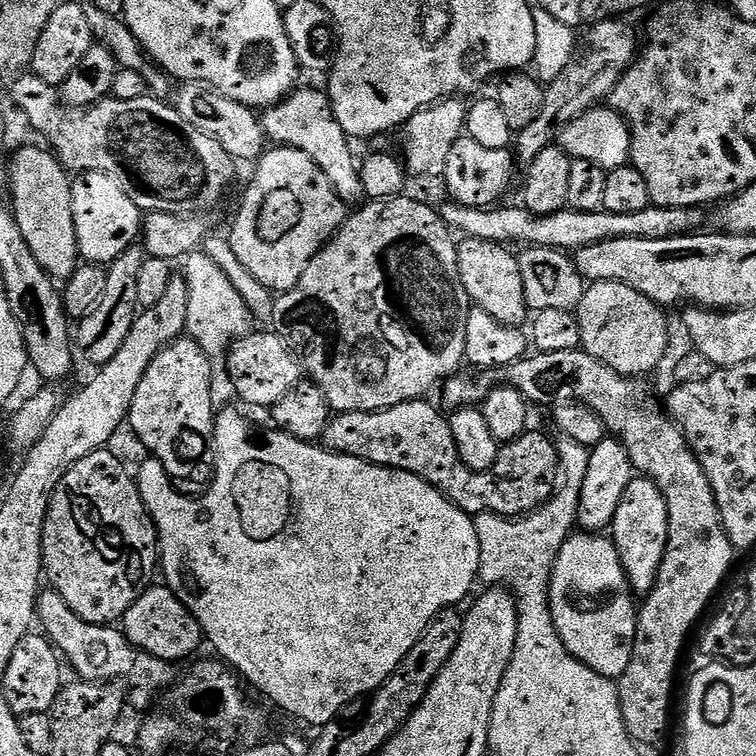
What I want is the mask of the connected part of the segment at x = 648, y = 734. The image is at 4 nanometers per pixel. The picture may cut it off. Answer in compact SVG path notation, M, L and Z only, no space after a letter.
M562 350L559 354L545 352L529 354L524 359L499 369L498 376L504 379L501 381L507 382L514 390L521 392L529 405L541 404L542 407L551 409L561 404L581 404L594 410L594 414L602 418L605 433L622 446L626 446L626 454L630 454L633 469L643 479L655 482L658 490L662 490L662 498L666 498L668 511L666 554L662 558L654 590L650 590L650 594L643 597L639 605L630 666L626 666L618 681L622 718L626 722L629 734L637 745L659 745L664 731L668 728L668 711L672 708L672 683L676 680L676 667L680 664L684 643L687 642L696 619L703 614L704 607L711 602L712 595L719 590L720 583L727 578L728 571L732 568L734 549L724 529L716 495L710 486L710 478L706 478L706 470L702 470L702 462L698 462L694 450L684 436L683 428L668 415L661 397L659 400L652 393L647 379L618 374L618 370L598 362L598 358L583 350Z

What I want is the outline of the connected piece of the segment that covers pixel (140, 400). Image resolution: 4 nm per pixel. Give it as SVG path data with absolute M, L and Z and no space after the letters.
M181 338L173 344L167 344L150 362L146 374L142 374L142 382L134 394L134 402L130 406L130 414L126 421L132 427L134 435L140 439L142 447L148 451L149 457L162 462L166 474L177 485L192 484L186 488L187 495L195 498L201 495L202 489L212 483L216 470L216 418L212 408L212 366L213 361L192 339Z

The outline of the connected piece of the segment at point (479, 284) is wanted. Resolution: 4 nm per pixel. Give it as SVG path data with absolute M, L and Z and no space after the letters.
M464 238L459 241L457 254L458 274L473 305L486 310L490 318L498 318L498 322L506 326L523 329L529 323L530 309L526 302L526 289L522 287L522 270L517 253L503 244Z

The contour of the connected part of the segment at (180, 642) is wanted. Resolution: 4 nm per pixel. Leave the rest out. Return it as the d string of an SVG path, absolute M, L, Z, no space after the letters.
M153 586L146 589L126 610L122 621L122 631L135 648L154 654L169 662L180 662L199 644L202 633L192 612L167 586Z

